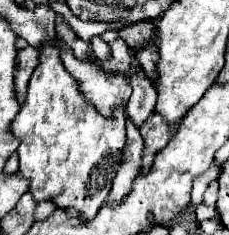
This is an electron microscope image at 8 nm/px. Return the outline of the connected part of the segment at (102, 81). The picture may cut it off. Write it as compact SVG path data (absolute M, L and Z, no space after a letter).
M64 47L64 51L62 51L62 61L64 61L64 67L78 81L84 97L90 103L94 103L102 115L108 117L108 115L112 115L112 111L116 107L122 107L128 103L130 93L132 93L128 79L124 79L120 75L118 77L106 75L96 65L76 59L68 47Z

